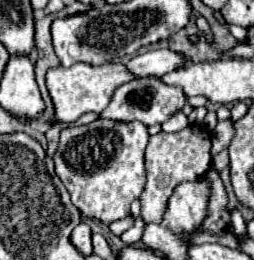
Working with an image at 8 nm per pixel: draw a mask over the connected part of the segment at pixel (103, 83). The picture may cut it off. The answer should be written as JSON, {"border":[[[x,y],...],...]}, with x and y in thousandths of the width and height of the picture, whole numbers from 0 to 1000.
{"border":[[[299,242],[283,258],[205,258],[181,281],[181,335],[213,396],[213,458],[244,473],[283,473],[331,435],[402,435],[417,404],[433,396],[433,373],[449,342],[480,319],[520,312],[528,296],[504,281],[504,265],[480,242],[409,242],[409,250],[339,250]]]}

